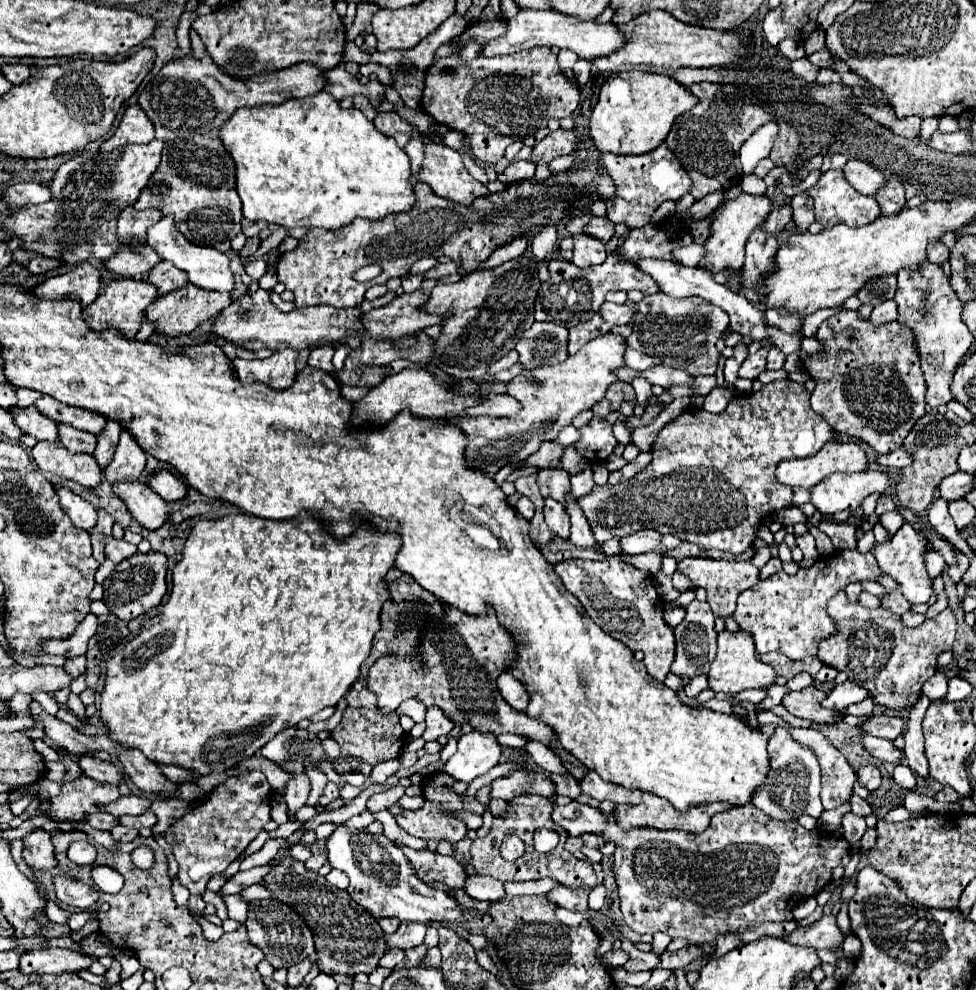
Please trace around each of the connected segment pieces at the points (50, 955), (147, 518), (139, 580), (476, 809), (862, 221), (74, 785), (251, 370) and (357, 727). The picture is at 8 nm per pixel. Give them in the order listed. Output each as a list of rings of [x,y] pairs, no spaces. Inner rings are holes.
[[[44,948],[26,952],[20,958],[20,970],[24,974],[64,974],[88,970],[94,956],[70,950],[70,948]]]
[[[116,482],[112,490],[118,494],[118,498],[122,498],[122,502],[126,502],[130,514],[138,520],[140,526],[156,530],[164,524],[168,506],[150,486],[142,482]]]
[[[148,552],[148,554],[134,554],[126,560],[122,560],[114,572],[104,580],[104,604],[110,608],[114,616],[118,616],[124,622],[130,622],[148,610],[156,608],[164,594],[166,594],[166,554]]]
[[[438,772],[438,774],[432,774],[432,776],[426,776],[424,782],[422,782],[422,796],[424,796],[424,806],[420,810],[404,810],[402,814],[396,814],[396,822],[398,826],[402,826],[408,834],[412,836],[418,836],[418,838],[434,838],[436,842],[438,840],[450,840],[450,842],[458,842],[462,840],[466,834],[468,834],[468,826],[456,818],[452,812],[458,812],[458,810],[464,810],[468,808],[468,812],[474,812],[474,814],[484,814],[484,806],[472,798],[472,796],[462,796],[458,792],[454,792],[454,778],[450,778],[450,774],[446,772]]]
[[[840,170],[824,172],[822,178],[818,180],[818,184],[808,188],[808,194],[814,200],[816,222],[820,222],[824,228],[836,226],[840,222],[844,222],[848,226],[866,226],[866,224],[874,222],[880,216],[880,206],[878,206],[876,198],[858,194],[858,190],[854,190],[854,186],[850,186],[846,182],[846,176]]]
[[[82,774],[80,778],[62,784],[60,796],[50,800],[52,808],[48,816],[56,820],[88,822],[94,830],[112,830],[112,826],[118,824],[118,818],[100,810],[100,806],[114,802],[118,796],[118,786],[110,786],[108,782],[94,782]]]
[[[278,350],[264,360],[240,360],[234,358],[234,370],[240,382],[250,384],[260,380],[272,388],[288,388],[296,378],[298,350]]]
[[[352,686],[346,694],[346,710],[340,726],[334,728],[334,738],[342,746],[340,756],[358,756],[364,762],[376,766],[378,762],[394,758],[406,744],[406,734],[398,724],[398,718],[386,718],[380,714],[376,702],[370,702],[370,690],[366,686]]]

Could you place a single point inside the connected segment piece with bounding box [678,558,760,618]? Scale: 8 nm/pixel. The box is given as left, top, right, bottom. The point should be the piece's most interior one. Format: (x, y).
(724, 579)

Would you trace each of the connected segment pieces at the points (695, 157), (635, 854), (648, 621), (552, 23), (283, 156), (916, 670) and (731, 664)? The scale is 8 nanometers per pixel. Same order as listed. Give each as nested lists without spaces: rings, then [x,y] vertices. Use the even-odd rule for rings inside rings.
[[[700,82],[700,84],[692,84],[688,90],[694,96],[698,96],[700,104],[676,118],[666,138],[666,144],[692,178],[690,194],[696,200],[700,200],[710,192],[728,190],[740,184],[742,166],[738,154],[734,152],[738,152],[742,142],[756,128],[760,128],[766,122],[774,122],[778,118],[772,114],[772,110],[762,106],[762,102],[756,102],[754,94],[746,90],[738,90],[738,86],[732,84]]]
[[[572,800],[570,804],[566,806],[558,806],[554,804],[554,812],[552,812],[552,820],[562,826],[570,836],[580,836],[580,834],[586,834],[586,832],[596,832],[600,834],[606,842],[614,842],[618,848],[616,848],[616,854],[614,854],[614,872],[616,872],[616,882],[618,882],[618,892],[620,892],[620,910],[624,914],[624,922],[638,934],[656,934],[656,932],[664,932],[668,934],[672,940],[676,938],[684,938],[688,940],[690,944],[716,944],[716,936],[718,934],[738,934],[740,928],[750,928],[750,926],[756,926],[756,924],[762,924],[762,922],[782,922],[782,920],[792,920],[792,908],[802,900],[802,898],[808,898],[808,896],[814,896],[818,894],[820,890],[826,888],[826,884],[832,880],[832,868],[836,868],[840,864],[840,858],[850,854],[850,844],[844,840],[844,838],[836,838],[834,834],[830,832],[824,832],[822,828],[816,828],[816,830],[806,830],[802,828],[796,820],[790,820],[790,822],[776,822],[772,818],[768,818],[764,812],[756,810],[752,804],[746,804],[746,806],[734,806],[730,808],[728,812],[722,812],[722,814],[716,814],[708,826],[706,832],[700,832],[700,834],[688,834],[688,832],[678,832],[678,830],[650,830],[650,828],[634,828],[634,830],[622,830],[618,826],[618,822],[614,822],[614,812],[612,814],[604,814],[600,808],[594,808],[594,806],[588,806],[588,804],[580,804],[576,800]]]
[[[610,556],[606,560],[564,560],[556,564],[556,574],[562,578],[566,590],[574,594],[586,614],[612,638],[626,644],[630,650],[644,652],[644,664],[648,674],[664,682],[670,674],[670,666],[676,654],[674,628],[668,626],[662,618],[662,604],[656,589],[652,588],[653,577],[638,570],[620,556]]]
[[[520,10],[516,18],[508,22],[508,30],[502,38],[492,40],[484,54],[486,56],[500,56],[500,54],[514,54],[524,48],[534,48],[534,46],[558,46],[558,48],[568,48],[576,52],[580,58],[602,58],[604,54],[612,54],[620,46],[624,46],[626,34],[618,30],[618,24],[614,22],[598,22],[596,18],[590,22],[582,22],[580,18],[570,18],[568,14],[558,14],[556,10]]]
[[[324,90],[306,96],[306,98],[290,98],[282,104],[264,104],[256,108],[242,108],[226,120],[226,124],[220,128],[220,140],[226,146],[226,152],[234,158],[236,164],[236,190],[242,200],[244,208],[244,218],[248,220],[266,220],[266,222],[276,222],[286,228],[296,228],[296,226],[308,226],[308,228],[328,228],[336,230],[346,224],[350,224],[354,218],[370,218],[370,220],[380,220],[386,214],[394,212],[406,212],[414,204],[414,190],[410,186],[410,158],[408,154],[398,146],[398,142],[390,136],[384,136],[358,108],[342,108],[336,98],[330,98]]]
[[[840,592],[840,596],[834,596],[828,602],[828,612],[832,614],[834,620],[838,620],[838,634],[826,638],[820,644],[820,652],[818,658],[824,664],[834,666],[840,672],[846,672],[850,680],[858,682],[858,686],[862,686],[864,690],[870,692],[870,696],[886,706],[886,708],[910,708],[922,692],[922,684],[938,670],[936,658],[940,652],[944,650],[952,650],[952,642],[954,642],[954,634],[956,634],[956,616],[952,608],[944,608],[938,616],[924,620],[920,626],[904,626],[902,618],[894,612],[890,612],[888,608],[864,608],[860,604],[850,604],[846,598],[846,592]]]
[[[722,630],[718,634],[716,658],[710,664],[710,672],[708,672],[708,684],[716,694],[722,692],[726,696],[732,696],[732,694],[746,690],[746,688],[768,686],[774,682],[774,678],[776,678],[776,672],[772,670],[772,666],[768,666],[756,658],[754,638],[750,638],[750,634],[746,634],[744,630],[736,630],[736,632]]]

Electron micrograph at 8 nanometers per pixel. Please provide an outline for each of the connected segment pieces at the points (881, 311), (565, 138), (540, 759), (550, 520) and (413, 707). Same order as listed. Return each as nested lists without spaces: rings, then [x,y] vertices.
[[[894,300],[886,302],[886,304],[880,304],[872,310],[870,314],[872,322],[880,322],[880,324],[886,324],[886,322],[894,322],[898,318],[898,306]]]
[[[556,130],[550,132],[546,138],[542,138],[536,146],[534,146],[534,154],[532,154],[532,162],[538,164],[548,164],[554,156],[562,156],[562,154],[572,154],[572,152],[580,152],[580,138],[576,136],[574,130]]]
[[[530,740],[526,744],[526,752],[534,758],[534,762],[546,772],[546,774],[562,774],[562,776],[570,776],[570,772],[566,770],[566,766],[560,762],[558,754],[554,754],[554,750],[548,750],[546,746]]]
[[[546,498],[544,502],[546,502],[546,506],[544,506],[544,518],[546,518],[548,528],[556,536],[568,538],[568,534],[570,534],[570,518],[566,514],[566,508],[558,500],[554,500],[554,498]]]
[[[414,698],[405,700],[398,708],[399,715],[410,716],[414,722],[420,723],[425,720],[427,708]]]

